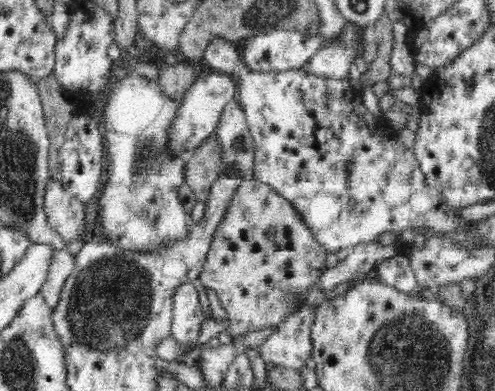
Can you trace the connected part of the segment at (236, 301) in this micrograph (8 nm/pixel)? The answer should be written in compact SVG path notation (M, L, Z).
M251 176L248 177L230 199L222 221L216 225L210 237L210 245L208 245L203 269L199 276L205 288L216 291L222 308L228 313L227 322L230 325L228 323L223 325L218 319L214 320L214 317L208 316L204 329L200 333L200 346L206 345L211 338L218 337L225 329L229 330L231 336L238 336L266 328L275 329L278 323L282 324L289 313L287 294L289 292L305 293L312 285L319 282L320 277L328 271L326 254L327 249L314 239L312 232L288 200L274 193L268 184L255 181Z

